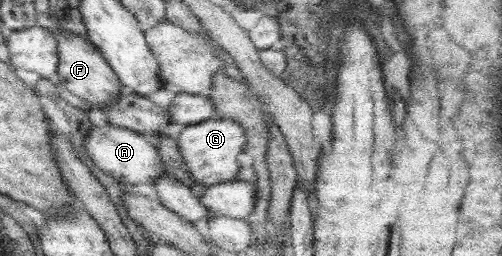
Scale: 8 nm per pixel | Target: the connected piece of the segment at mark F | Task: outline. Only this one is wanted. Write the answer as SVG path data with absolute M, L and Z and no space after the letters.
M60 27L51 34L57 43L58 84L61 84L67 92L71 92L73 96L77 96L79 100L83 100L91 109L99 109L103 104L109 104L119 94L120 82L95 46L86 38L79 38Z

